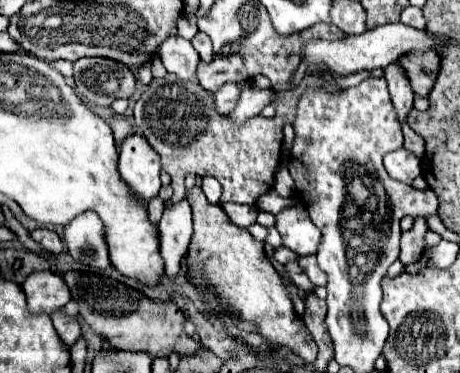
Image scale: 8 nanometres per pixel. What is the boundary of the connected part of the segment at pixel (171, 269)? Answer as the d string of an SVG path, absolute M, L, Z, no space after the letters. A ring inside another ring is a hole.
M182 200L180 204L166 208L158 228L160 228L160 256L164 260L166 274L176 276L180 272L180 264L188 252L194 234L190 204Z

